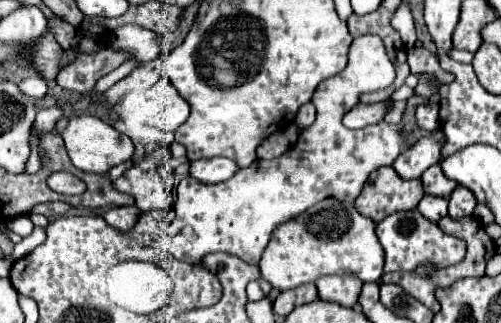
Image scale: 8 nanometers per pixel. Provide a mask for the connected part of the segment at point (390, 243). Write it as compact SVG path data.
M398 211L388 215L376 225L376 235L386 251L384 271L416 271L420 265L430 265L434 269L444 269L448 265L460 263L466 257L466 243L454 235L444 233L438 223L426 219L420 211Z

